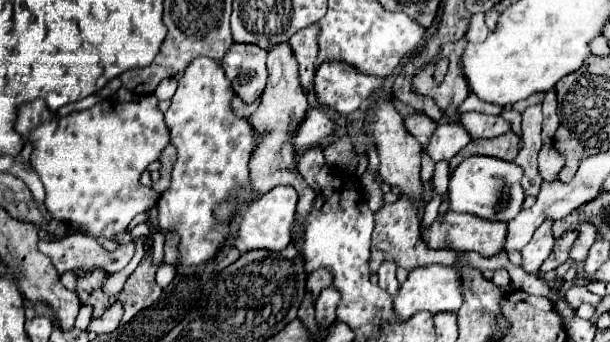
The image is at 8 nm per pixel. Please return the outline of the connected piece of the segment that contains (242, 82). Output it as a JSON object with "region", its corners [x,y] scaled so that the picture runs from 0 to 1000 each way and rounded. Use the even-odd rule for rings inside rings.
{"region":[[[380,129],[364,170],[364,199],[380,240],[380,257],[403,298],[413,298],[433,269],[439,199],[436,146],[420,129]]]}

